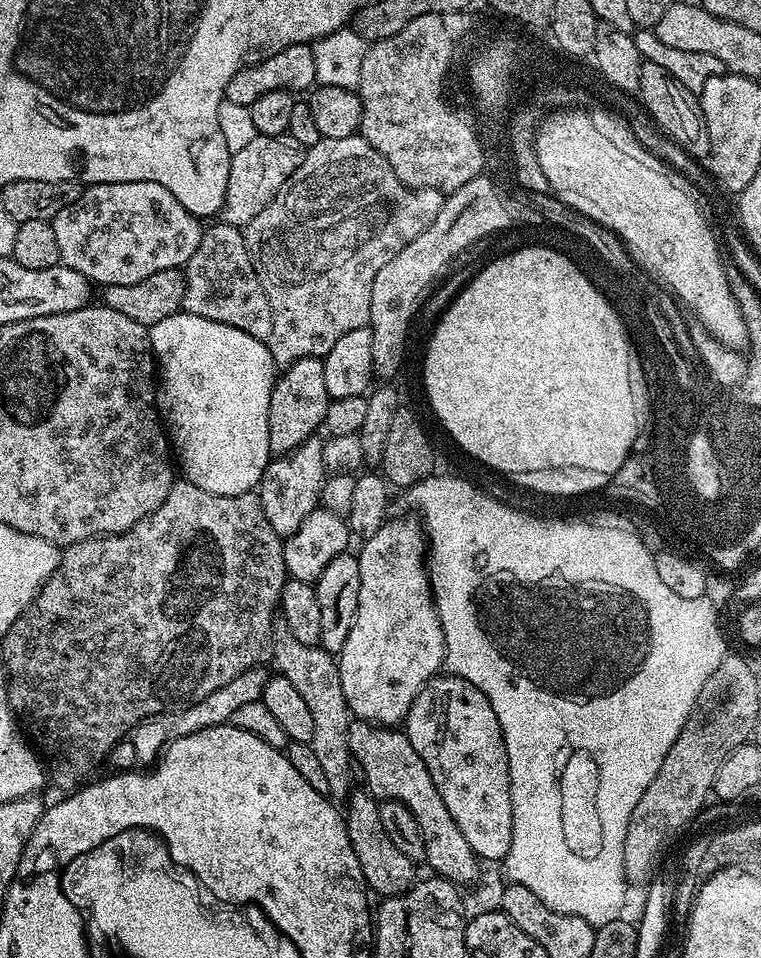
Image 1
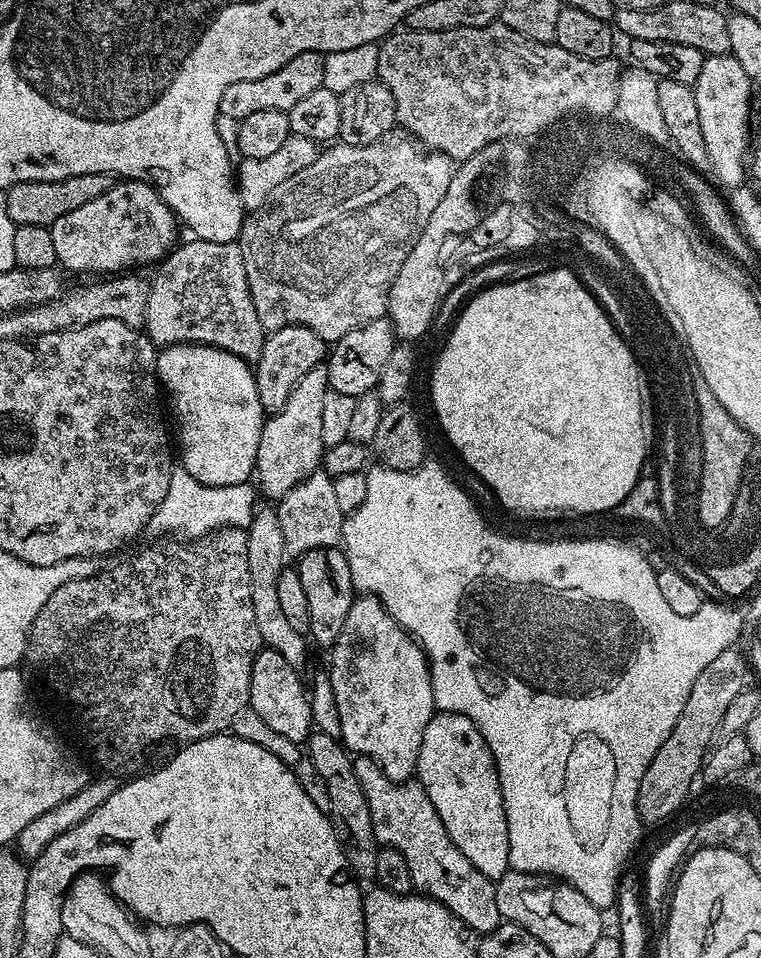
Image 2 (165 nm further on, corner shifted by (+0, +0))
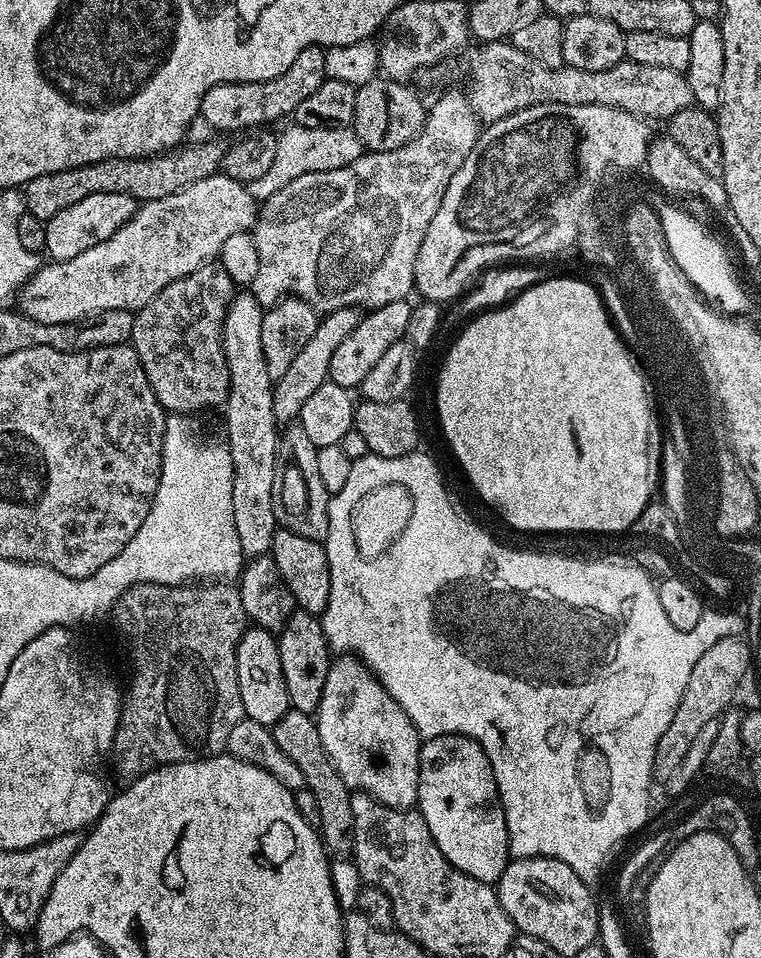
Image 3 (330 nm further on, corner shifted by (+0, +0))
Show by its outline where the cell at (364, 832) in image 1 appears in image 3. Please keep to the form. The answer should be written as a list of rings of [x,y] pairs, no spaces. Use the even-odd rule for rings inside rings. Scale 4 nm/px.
[[[289,710],[279,722],[271,725],[271,729],[274,742],[278,742],[278,746],[282,746],[282,751],[296,763],[298,770],[302,770],[304,787],[310,790],[310,794],[314,794],[318,810],[322,810],[322,822],[318,831],[325,848],[337,857],[347,857],[354,846],[354,814],[350,810],[352,792],[346,786],[346,782],[342,782],[338,770],[334,770],[322,746],[322,738],[318,738],[315,719],[309,713]]]

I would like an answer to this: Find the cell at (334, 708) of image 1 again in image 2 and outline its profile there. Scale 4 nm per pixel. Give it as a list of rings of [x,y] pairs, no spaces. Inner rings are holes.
[[[257,507],[246,529],[246,562],[250,566],[250,598],[254,602],[254,622],[258,622],[258,634],[267,647],[278,650],[290,666],[303,669],[308,660],[308,644],[305,633],[294,630],[278,603],[278,574],[286,566],[286,553],[282,542],[282,526],[278,526],[275,507]]]

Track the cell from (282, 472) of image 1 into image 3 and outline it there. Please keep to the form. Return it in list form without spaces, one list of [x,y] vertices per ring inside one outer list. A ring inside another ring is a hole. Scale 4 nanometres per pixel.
[[[343,308],[327,313],[317,323],[314,334],[310,334],[310,342],[306,342],[306,346],[302,346],[302,350],[294,357],[294,362],[290,362],[286,374],[275,377],[272,397],[277,425],[287,426],[293,423],[299,417],[306,398],[310,398],[310,394],[314,394],[318,386],[329,380],[330,357],[334,355],[334,350],[338,350],[338,345],[353,332],[354,326],[358,326],[361,315],[360,308]]]

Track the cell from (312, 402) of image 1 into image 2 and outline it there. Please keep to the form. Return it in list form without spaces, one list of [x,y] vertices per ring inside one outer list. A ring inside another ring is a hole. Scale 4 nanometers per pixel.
[[[286,326],[277,332],[265,335],[262,354],[254,362],[258,396],[265,413],[271,414],[286,406],[286,398],[290,398],[290,390],[302,382],[302,377],[310,374],[310,370],[321,367],[329,355],[329,345],[314,330],[306,326]]]

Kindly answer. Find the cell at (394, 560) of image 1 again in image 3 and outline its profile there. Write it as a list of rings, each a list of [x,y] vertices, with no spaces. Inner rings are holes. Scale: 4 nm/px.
[[[352,654],[333,659],[326,674],[326,686],[322,686],[322,702],[314,713],[314,719],[318,726],[318,738],[322,738],[322,746],[334,770],[338,770],[342,782],[346,782],[349,790],[365,792],[378,803],[391,808],[411,809],[416,804],[421,734],[414,722],[406,718],[406,710],[402,710],[402,706],[390,698],[388,691],[380,685],[380,677],[375,676],[363,660]]]

